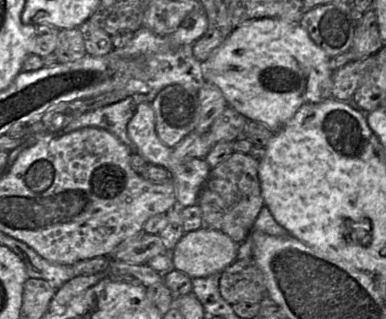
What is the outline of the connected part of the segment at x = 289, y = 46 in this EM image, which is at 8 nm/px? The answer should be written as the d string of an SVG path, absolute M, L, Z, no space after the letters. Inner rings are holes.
M258 18L233 28L225 41L203 63L205 81L215 84L227 103L247 119L260 122L273 134L279 131L302 107L332 97L330 57L309 36L299 22L277 18Z

